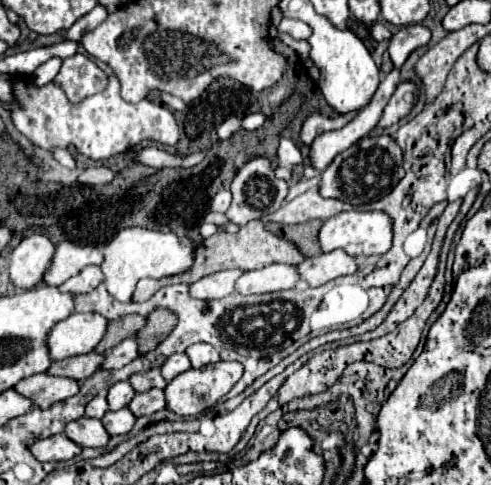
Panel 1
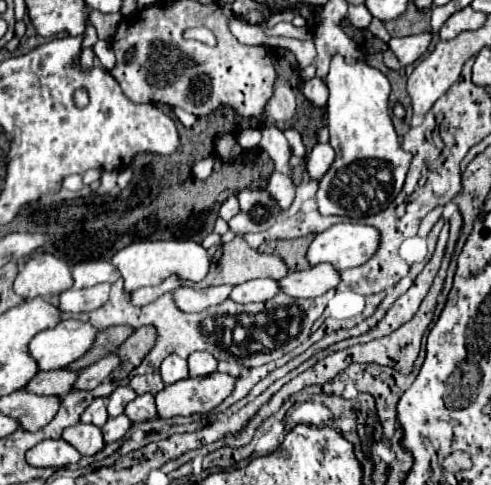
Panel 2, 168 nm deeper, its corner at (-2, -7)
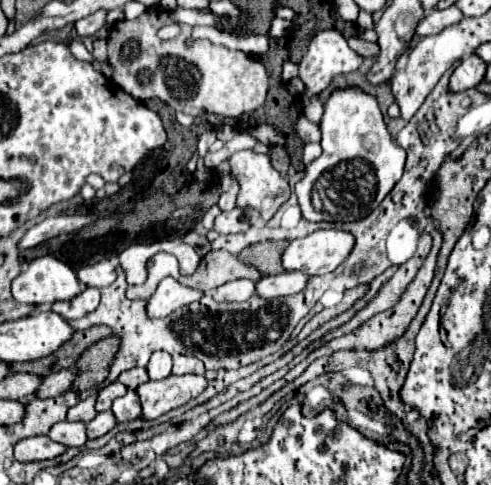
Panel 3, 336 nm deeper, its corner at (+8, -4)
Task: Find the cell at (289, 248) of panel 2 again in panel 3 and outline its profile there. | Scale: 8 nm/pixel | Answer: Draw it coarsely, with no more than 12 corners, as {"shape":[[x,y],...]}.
{"shape":[[260,242],[238,258],[262,276],[282,274],[286,242]]}

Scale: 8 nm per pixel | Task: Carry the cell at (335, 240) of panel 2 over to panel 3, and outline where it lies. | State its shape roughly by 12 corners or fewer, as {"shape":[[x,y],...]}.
{"shape":[[316,230],[288,242],[284,270],[328,274],[354,248],[342,230]]}

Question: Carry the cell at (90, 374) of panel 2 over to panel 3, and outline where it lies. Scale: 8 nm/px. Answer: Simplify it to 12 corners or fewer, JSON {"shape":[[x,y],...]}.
{"shape":[[74,370],[42,378],[38,398],[54,398],[72,388]]}

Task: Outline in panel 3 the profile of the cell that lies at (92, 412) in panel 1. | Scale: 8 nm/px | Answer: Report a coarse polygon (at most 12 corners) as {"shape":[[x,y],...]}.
{"shape":[[96,394],[68,408],[68,420],[90,422],[96,416]]}

